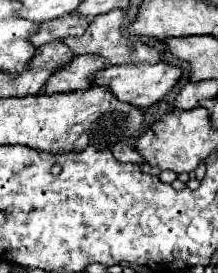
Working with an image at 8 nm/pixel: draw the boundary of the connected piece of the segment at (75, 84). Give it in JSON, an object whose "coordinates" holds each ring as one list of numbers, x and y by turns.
{"coordinates":[[83,54,73,58,61,74,53,74,45,86,45,94,59,94,59,92,75,92,75,90,87,90,91,84,87,80,89,74,107,68,105,58,99,58,95,54]]}

